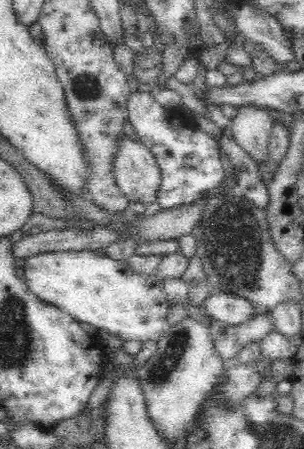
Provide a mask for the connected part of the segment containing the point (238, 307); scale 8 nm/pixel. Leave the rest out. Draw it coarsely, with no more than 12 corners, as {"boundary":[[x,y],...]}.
{"boundary":[[213,291],[203,306],[233,326],[249,320],[256,306],[246,298]]}

